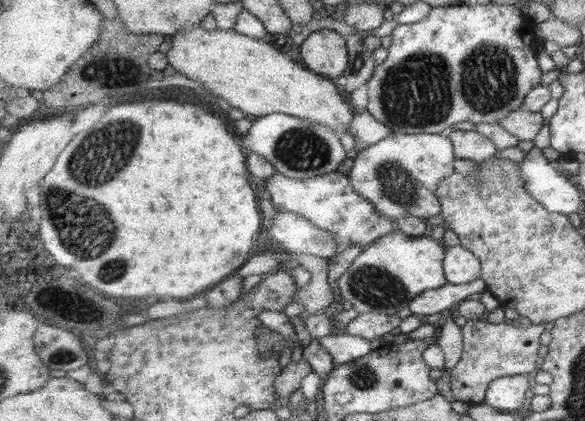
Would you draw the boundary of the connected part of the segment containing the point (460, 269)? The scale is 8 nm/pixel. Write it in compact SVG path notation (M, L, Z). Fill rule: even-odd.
M461 244L447 248L445 275L450 284L470 284L481 278L481 260Z

